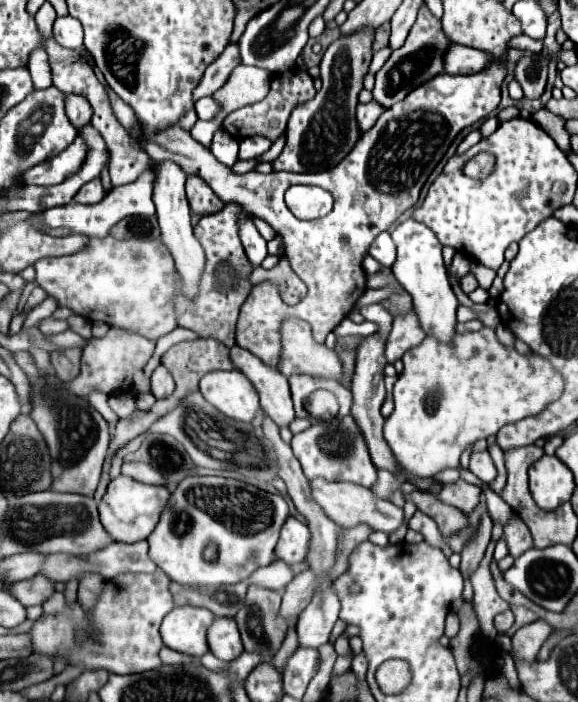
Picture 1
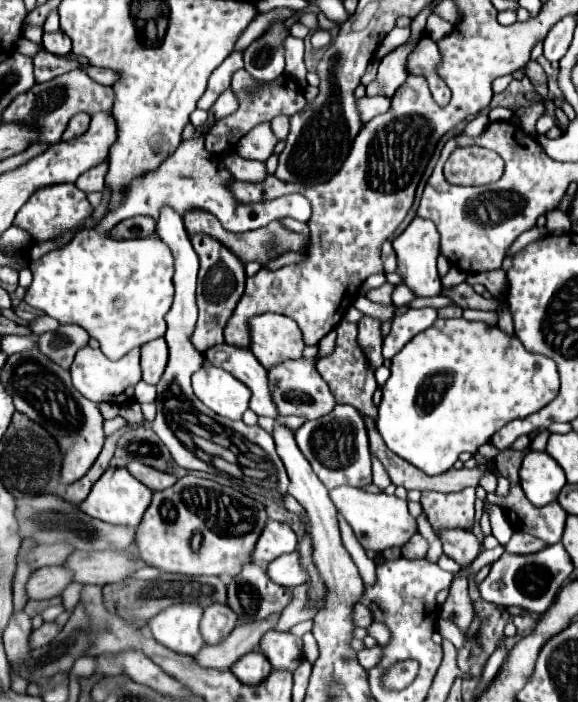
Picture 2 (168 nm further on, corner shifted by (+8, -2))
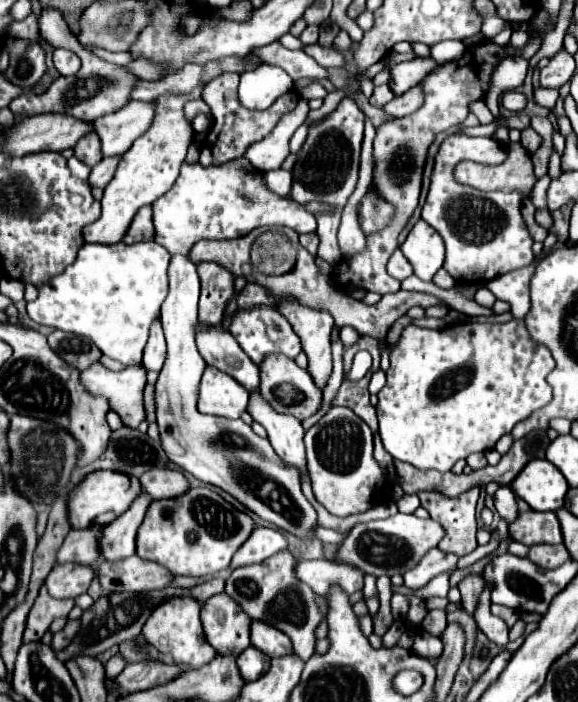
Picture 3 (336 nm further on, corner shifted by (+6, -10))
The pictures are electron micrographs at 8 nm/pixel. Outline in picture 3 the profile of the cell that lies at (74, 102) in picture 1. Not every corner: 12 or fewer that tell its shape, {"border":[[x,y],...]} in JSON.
{"border":[[86,135],[74,147],[76,155],[88,167],[102,159],[100,139]]}

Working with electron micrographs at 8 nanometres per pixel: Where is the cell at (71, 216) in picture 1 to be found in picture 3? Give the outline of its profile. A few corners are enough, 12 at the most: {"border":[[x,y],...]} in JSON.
{"border":[[246,158],[182,165],[154,201],[156,241],[202,239],[316,217],[264,185]]}

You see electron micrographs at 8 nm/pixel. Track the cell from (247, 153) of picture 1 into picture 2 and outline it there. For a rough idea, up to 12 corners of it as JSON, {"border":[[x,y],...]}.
{"border":[[260,123],[236,143],[242,159],[266,161],[278,139]]}

